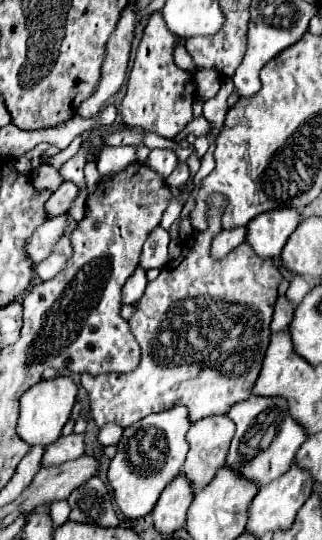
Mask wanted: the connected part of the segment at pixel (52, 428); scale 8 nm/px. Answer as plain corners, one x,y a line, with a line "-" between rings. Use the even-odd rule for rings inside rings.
57,376
51,380
41,380
21,396
21,414
17,420
17,434
29,446
49,446
53,444
71,416
75,404
77,386
69,376

